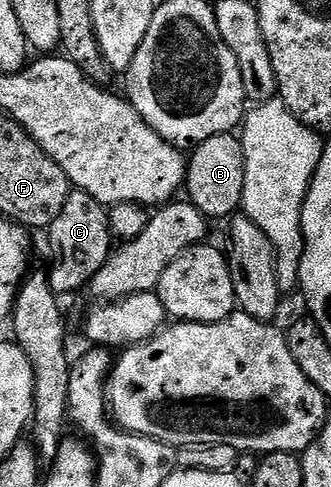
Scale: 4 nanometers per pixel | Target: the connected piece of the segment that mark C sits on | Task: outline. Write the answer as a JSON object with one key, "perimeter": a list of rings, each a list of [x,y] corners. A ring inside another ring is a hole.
{"perimeter":[[[72,189],[61,216],[53,220],[51,234],[51,267],[46,267],[49,287],[55,295],[75,294],[93,280],[93,276],[111,255],[113,239],[109,228],[108,207],[101,205],[89,192]]]}

